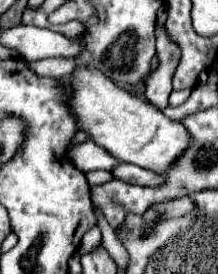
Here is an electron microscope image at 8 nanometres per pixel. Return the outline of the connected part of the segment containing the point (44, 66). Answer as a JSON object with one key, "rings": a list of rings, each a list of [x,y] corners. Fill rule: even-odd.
{"rings":[[[50,58],[50,60],[36,60],[28,62],[30,70],[38,76],[50,76],[50,78],[60,78],[68,74],[74,68],[76,60],[64,60],[64,58]]]}

